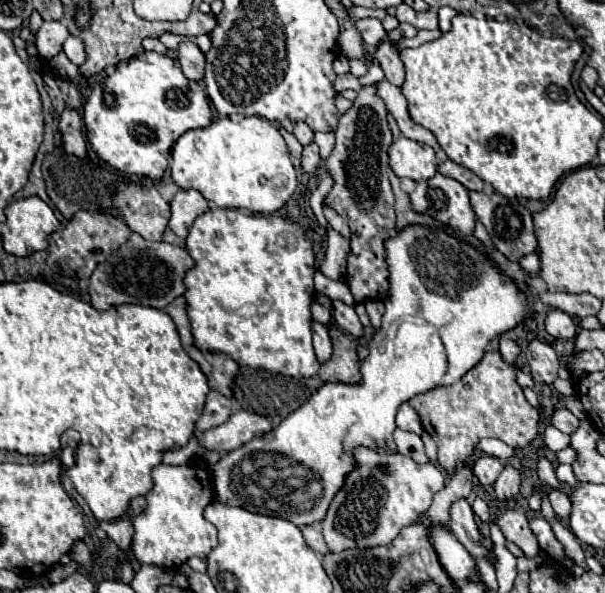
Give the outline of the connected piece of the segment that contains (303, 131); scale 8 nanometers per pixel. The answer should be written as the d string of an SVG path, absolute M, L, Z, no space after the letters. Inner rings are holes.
M302 121L294 123L294 135L296 135L296 139L300 141L300 145L304 145L304 147L314 141L314 133L312 133L310 127L308 127L306 123L302 123Z

